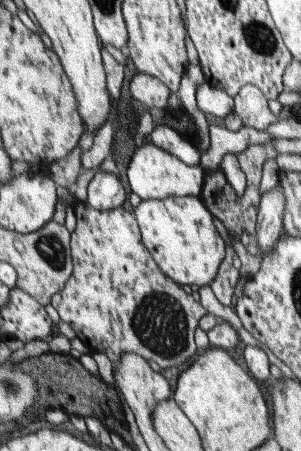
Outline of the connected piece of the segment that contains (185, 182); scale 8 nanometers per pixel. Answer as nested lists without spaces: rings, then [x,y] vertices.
[[[208,125],[208,143],[210,143],[210,147],[206,151],[200,151],[200,165],[190,167],[184,161],[180,161],[176,155],[144,141],[132,153],[128,169],[126,169],[126,177],[128,177],[126,189],[128,189],[128,193],[138,195],[140,199],[164,199],[164,197],[170,197],[170,195],[192,195],[192,197],[196,197],[196,195],[200,195],[200,191],[204,187],[204,169],[216,171],[226,153],[236,155],[236,153],[244,151],[248,145],[258,145],[258,143],[268,145],[272,141],[268,139],[266,131],[256,131],[254,127],[240,127],[238,131],[228,133],[224,127]]]

